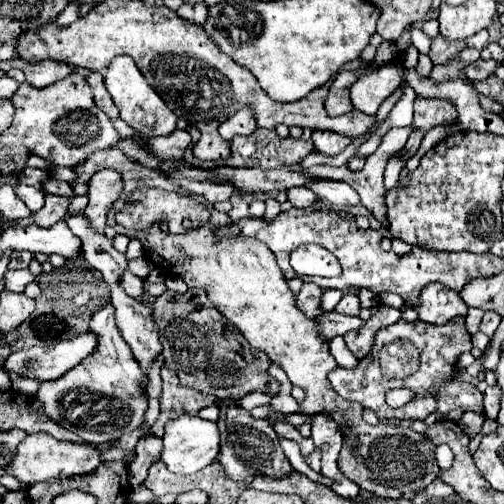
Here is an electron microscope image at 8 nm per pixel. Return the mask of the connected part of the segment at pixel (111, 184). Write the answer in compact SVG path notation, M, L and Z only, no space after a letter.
M100 170L96 172L88 182L88 196L90 202L86 206L86 216L92 222L98 232L104 232L106 228L106 214L112 208L114 200L118 200L124 194L124 180L120 172L116 170Z

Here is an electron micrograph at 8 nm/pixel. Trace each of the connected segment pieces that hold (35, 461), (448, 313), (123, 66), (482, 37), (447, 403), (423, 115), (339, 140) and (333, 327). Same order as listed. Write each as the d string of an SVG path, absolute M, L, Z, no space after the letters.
M30 434L18 446L16 458L10 462L8 474L16 476L22 484L30 484L30 482L42 482L42 480L50 480L50 478L86 474L86 472L96 470L100 464L102 464L100 452L92 444L76 444L76 442L56 440L50 434Z
M430 284L420 294L420 304L416 308L418 318L430 324L446 324L450 318L466 316L466 302L462 302L460 294L448 290L442 284Z
M118 56L104 72L104 84L108 94L112 96L116 108L120 110L120 118L130 124L140 134L154 134L154 136L166 136L174 132L178 116L164 104L164 100L156 94L156 90L146 82L146 78L140 74L138 66L130 56Z
M480 30L478 34L474 34L474 36L470 36L468 40L466 40L466 44L470 46L470 48L476 48L476 50L482 50L486 44L488 44L488 30Z
M450 380L438 394L438 412L446 414L454 408L462 408L462 410L472 410L478 414L484 414L482 408L482 394L478 392L478 388L474 384L462 384L460 380Z
M422 98L414 100L414 130L422 130L422 134L430 132L432 126L440 126L444 122L458 120L458 110L452 102L442 98Z
M314 130L314 132L312 132L312 142L314 142L314 148L316 148L320 154L336 156L336 154L340 154L352 140L350 140L350 138L344 138L344 136L340 136L340 134L328 134L328 130Z
M340 312L322 314L322 316L318 318L318 322L320 322L320 332L322 332L322 336L324 336L326 340L332 340L336 334L338 334L338 336L344 336L346 332L358 330L358 328L364 324L362 318L358 318L358 316L344 316L344 314L340 314Z

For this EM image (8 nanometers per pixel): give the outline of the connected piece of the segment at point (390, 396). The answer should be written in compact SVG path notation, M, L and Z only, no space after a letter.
M390 390L390 392L386 394L386 402L388 402L388 406L398 408L398 406L404 406L412 396L414 396L414 394L408 392L408 390Z

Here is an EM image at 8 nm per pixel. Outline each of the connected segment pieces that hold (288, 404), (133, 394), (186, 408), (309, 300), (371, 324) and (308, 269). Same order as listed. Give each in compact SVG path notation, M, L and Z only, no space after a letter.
M276 364L270 366L270 374L280 383L280 390L272 397L269 404L254 408L250 412L252 416L255 418L266 418L272 412L278 412L282 415L303 413L300 412L298 402L291 395L293 386L288 376Z
M106 304L90 320L90 330L98 334L98 350L90 358L84 358L74 370L68 370L62 378L42 382L34 394L46 414L60 426L78 434L84 442L104 444L132 432L142 422L146 412L146 394L140 382L146 382L138 362L134 362L130 346L118 334L114 324L114 308Z
M162 368L162 394L160 394L160 418L152 426L152 434L162 438L164 436L164 424L180 414L198 414L204 406L214 404L214 396L206 396L202 392L182 388L178 384L176 374L170 368Z
M304 284L302 290L298 292L296 304L308 318L318 318L322 314L320 294L322 294L322 288L318 288L316 284Z
M372 316L362 328L360 332L350 332L346 334L346 344L348 344L348 350L358 358L366 358L372 350L372 344L374 344L374 336L376 332L382 328L382 322L378 316Z
M304 244L290 254L290 264L296 274L304 276L339 276L342 268L338 259L322 246Z

